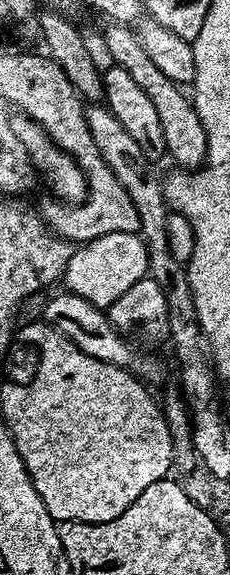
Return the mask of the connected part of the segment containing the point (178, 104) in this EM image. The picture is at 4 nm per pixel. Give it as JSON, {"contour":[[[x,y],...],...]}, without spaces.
{"contour":[[[107,24],[103,30],[103,42],[107,45],[107,54],[110,61],[117,66],[123,66],[133,81],[145,91],[145,96],[153,100],[153,109],[157,111],[157,117],[161,119],[161,128],[165,128],[165,144],[167,154],[183,162],[191,158],[191,166],[198,168],[203,165],[207,157],[207,137],[205,128],[201,124],[201,116],[197,116],[197,108],[190,97],[182,94],[181,86],[165,76],[152,57],[145,52],[138,34],[130,25]]]}

